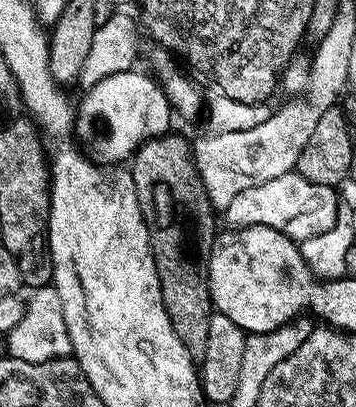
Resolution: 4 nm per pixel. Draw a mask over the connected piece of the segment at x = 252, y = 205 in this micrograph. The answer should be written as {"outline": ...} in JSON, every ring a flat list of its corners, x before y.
{"outline":[[295,170,282,174,282,178,270,178,270,182,262,182,262,186,250,186,250,190,242,190,230,206,223,209,222,216,229,220,232,228,249,228,250,226,270,226,290,239,297,242,314,238,324,231,330,230,336,224,338,194,336,188,327,188,321,184,302,178]]}

